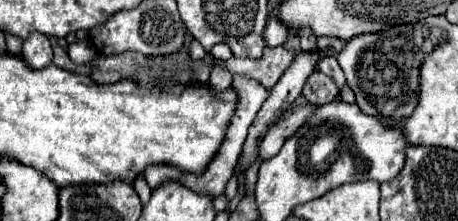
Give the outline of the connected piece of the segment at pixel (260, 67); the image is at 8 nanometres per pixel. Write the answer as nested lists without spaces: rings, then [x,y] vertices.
[[[282,46],[266,48],[264,56],[260,60],[244,60],[244,58],[230,58],[228,62],[222,62],[224,68],[228,68],[232,74],[244,74],[254,80],[258,80],[264,88],[272,88],[284,70],[292,64],[294,54],[288,52]]]

